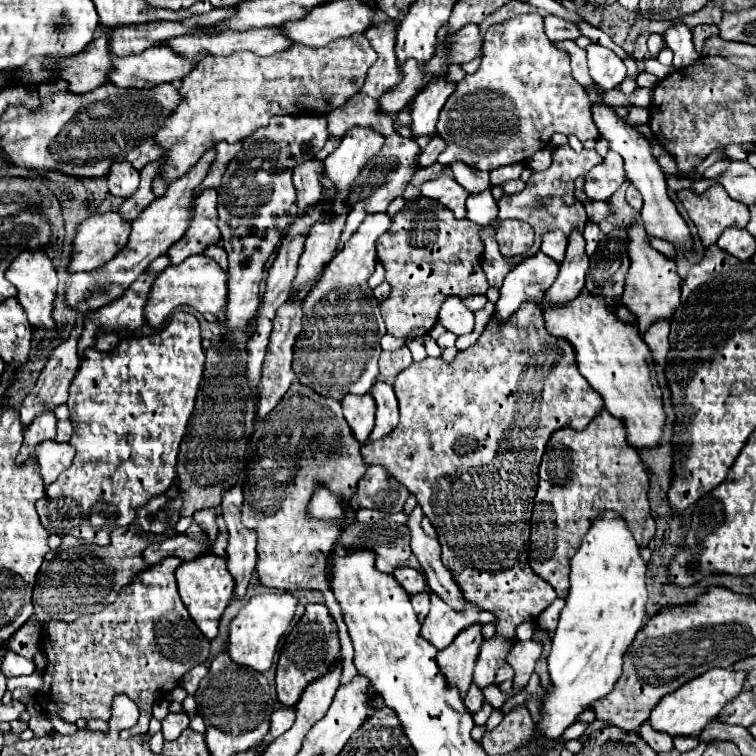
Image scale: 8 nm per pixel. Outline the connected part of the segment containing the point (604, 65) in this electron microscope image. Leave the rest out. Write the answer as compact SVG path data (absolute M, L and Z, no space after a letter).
M588 44L586 52L590 76L602 90L612 90L626 78L626 66L612 50L600 44Z

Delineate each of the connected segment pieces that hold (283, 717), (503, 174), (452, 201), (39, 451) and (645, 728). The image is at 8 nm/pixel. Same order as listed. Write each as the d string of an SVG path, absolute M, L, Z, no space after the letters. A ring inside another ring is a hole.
M280 706L270 714L270 730L266 734L266 740L274 740L278 738L282 732L286 732L294 722L294 710Z
M520 163L499 167L490 172L490 183L492 186L497 186L508 180L517 179L522 169L523 166Z
M440 174L438 178L424 182L422 184L422 196L438 200L446 208L450 208L456 218L464 218L466 216L464 202L468 198L468 192L448 174Z
M54 440L40 442L40 446L36 446L34 452L46 486L52 484L66 468L70 468L74 458L74 450L68 442L54 442Z
M648 720L640 724L640 736L642 736L658 754L670 752L670 750L674 748L672 738L670 738L668 734L660 734L660 730L652 730L652 726L648 726Z

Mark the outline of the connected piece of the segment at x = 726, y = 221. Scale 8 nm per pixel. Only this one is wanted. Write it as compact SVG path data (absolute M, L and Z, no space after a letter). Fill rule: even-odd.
M718 182L708 188L708 194L680 190L678 198L684 204L690 220L696 224L698 236L704 246L716 244L724 228L744 228L750 218L748 206L736 202L734 198L728 198L728 194L724 194L724 188Z

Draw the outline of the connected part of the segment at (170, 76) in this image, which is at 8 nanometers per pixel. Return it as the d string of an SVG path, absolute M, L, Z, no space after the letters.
M164 44L154 46L144 54L114 58L114 70L108 74L108 82L120 88L148 88L164 82L178 84L196 66L196 62L206 56L212 54L196 54L196 58L188 62L188 58L172 54L172 50L168 50Z

